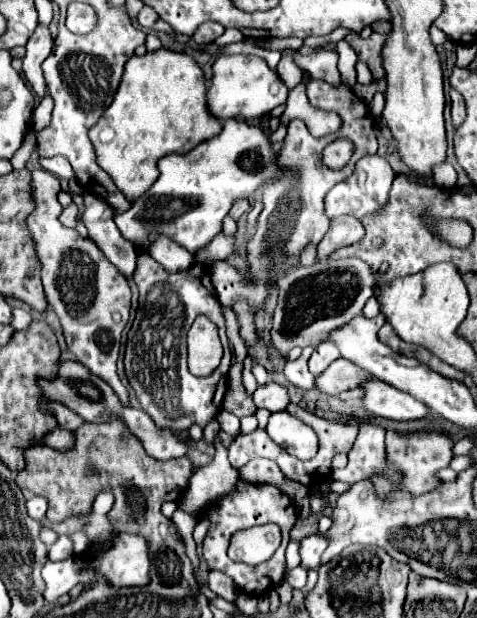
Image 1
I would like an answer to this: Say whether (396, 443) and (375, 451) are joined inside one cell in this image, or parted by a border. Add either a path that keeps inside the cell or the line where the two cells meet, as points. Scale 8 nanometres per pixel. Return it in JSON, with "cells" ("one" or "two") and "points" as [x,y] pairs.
{"cells":"two","points":[[387,429],[385,439],[386,462],[388,462],[388,466],[390,466],[396,474]]}

